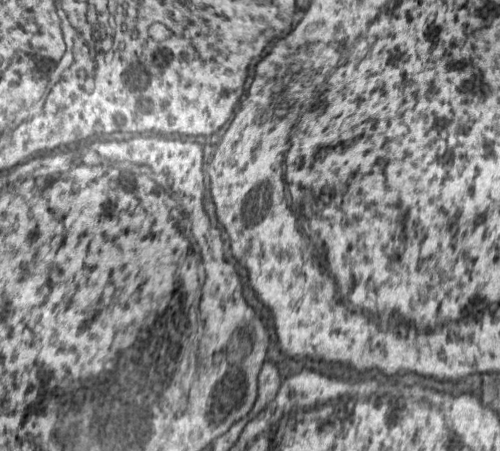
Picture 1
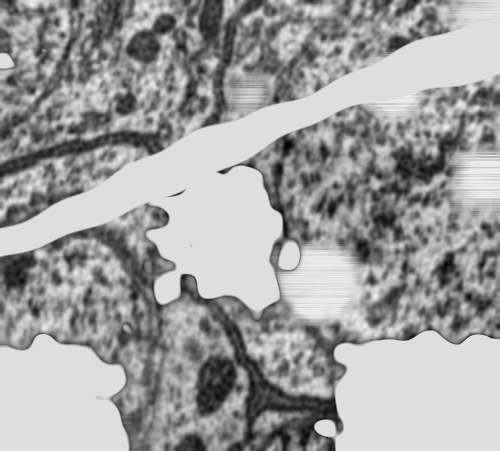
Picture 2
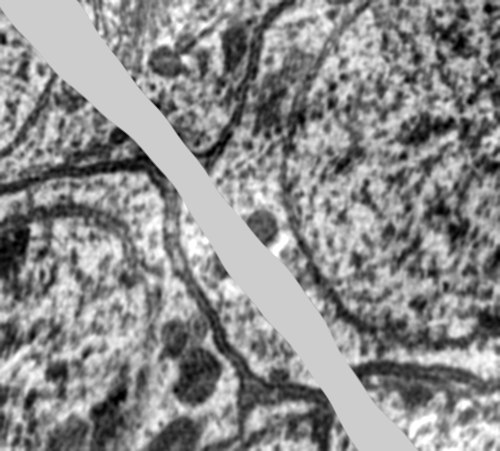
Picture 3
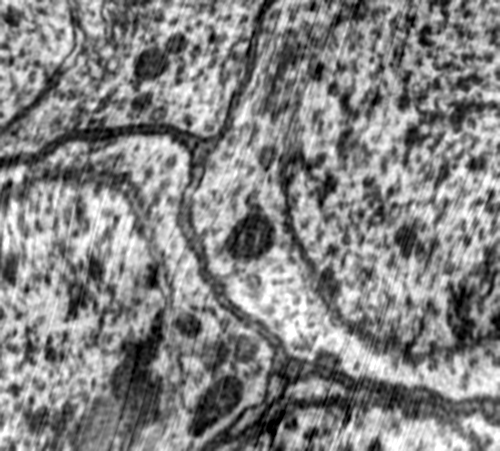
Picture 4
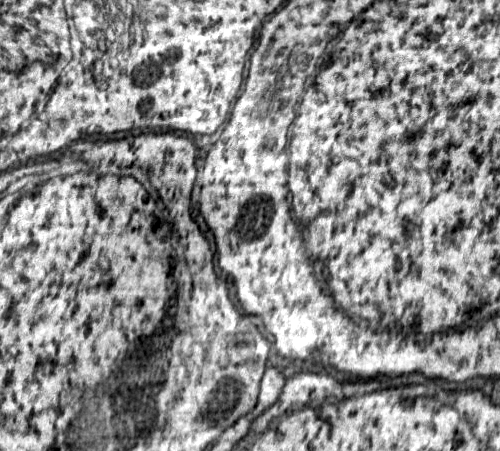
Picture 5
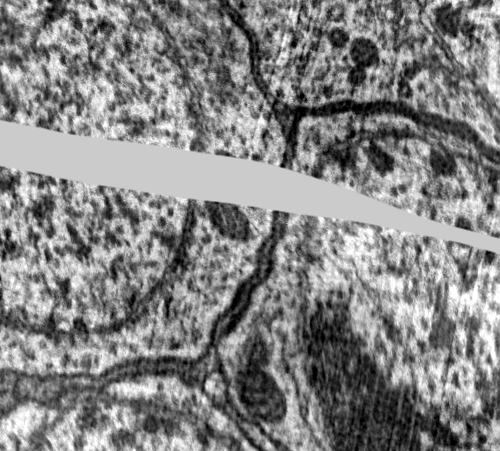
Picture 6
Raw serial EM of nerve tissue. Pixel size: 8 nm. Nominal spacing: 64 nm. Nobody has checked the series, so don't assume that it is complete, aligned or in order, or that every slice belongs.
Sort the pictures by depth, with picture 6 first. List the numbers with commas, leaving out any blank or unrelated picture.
6, 1, 5, 4, 3, 2

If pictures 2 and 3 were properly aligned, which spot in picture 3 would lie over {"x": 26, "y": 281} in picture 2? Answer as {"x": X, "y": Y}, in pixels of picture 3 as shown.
{"x": 19, "y": 271}

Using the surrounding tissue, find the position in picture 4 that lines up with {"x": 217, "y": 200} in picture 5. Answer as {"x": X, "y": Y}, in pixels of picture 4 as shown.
{"x": 215, "y": 205}

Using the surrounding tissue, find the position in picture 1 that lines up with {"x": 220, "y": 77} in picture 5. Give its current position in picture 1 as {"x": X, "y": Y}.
{"x": 219, "y": 83}

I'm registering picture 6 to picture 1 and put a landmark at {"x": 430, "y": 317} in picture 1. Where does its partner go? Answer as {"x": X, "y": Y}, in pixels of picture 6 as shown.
{"x": 61, "y": 332}

